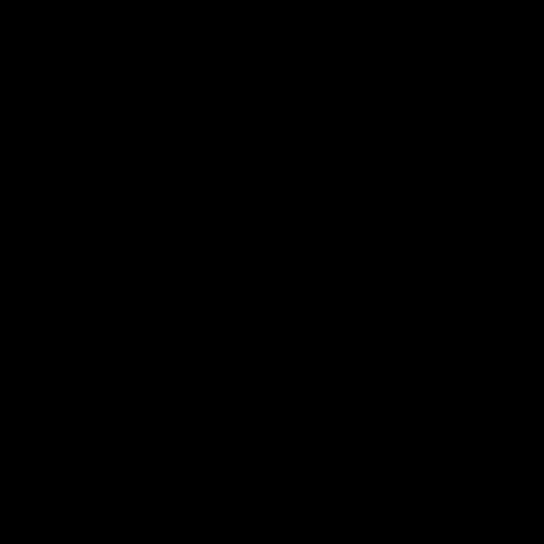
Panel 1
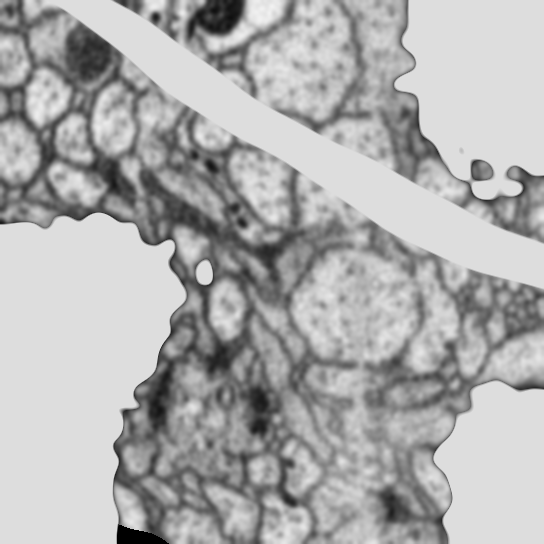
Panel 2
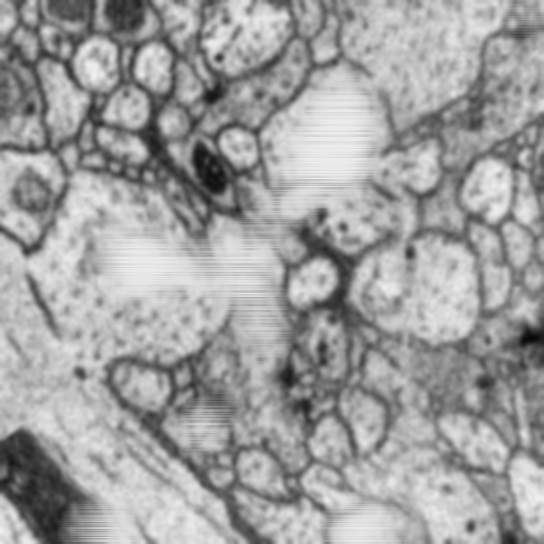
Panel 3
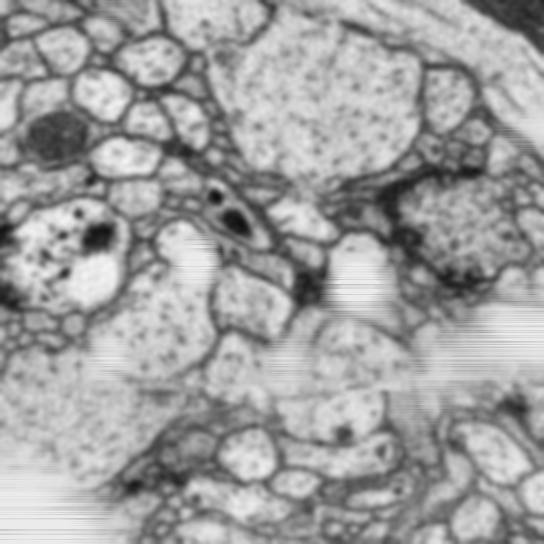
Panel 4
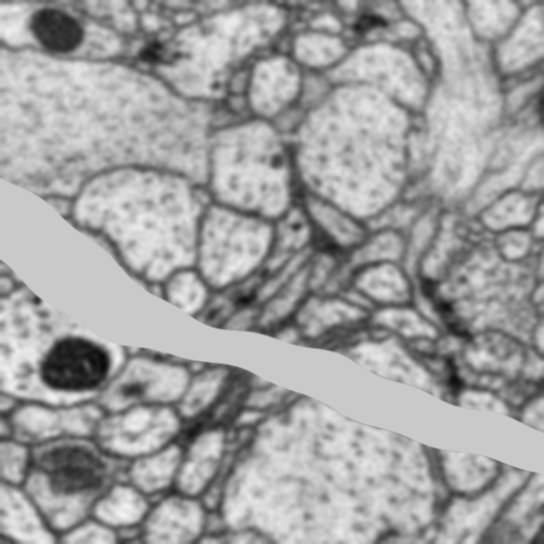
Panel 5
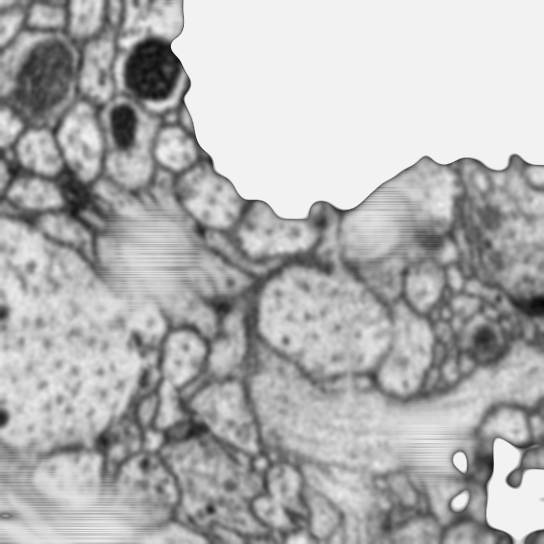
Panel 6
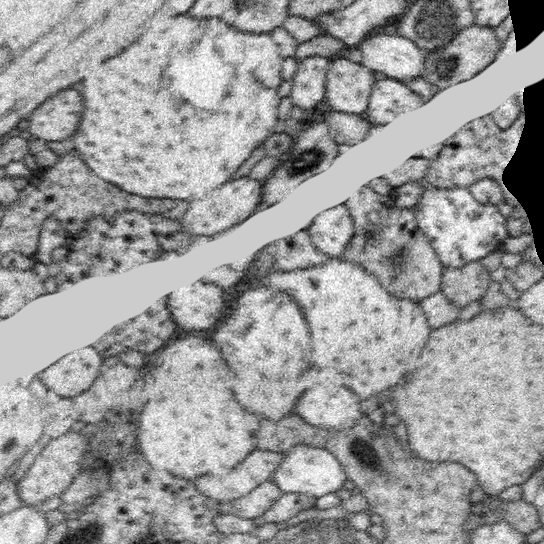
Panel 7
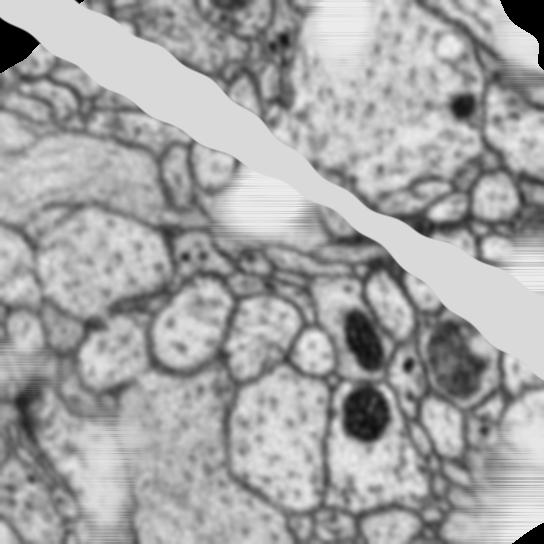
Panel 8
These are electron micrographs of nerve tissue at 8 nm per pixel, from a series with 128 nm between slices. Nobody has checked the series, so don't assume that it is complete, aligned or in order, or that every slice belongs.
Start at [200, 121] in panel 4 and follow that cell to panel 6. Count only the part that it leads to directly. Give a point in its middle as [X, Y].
[28, 192]

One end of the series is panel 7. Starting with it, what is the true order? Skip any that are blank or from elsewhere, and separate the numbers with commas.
7, 3, 4, 2, 5, 6, 8

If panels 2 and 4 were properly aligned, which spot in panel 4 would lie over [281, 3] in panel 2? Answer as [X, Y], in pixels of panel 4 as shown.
[95, 298]

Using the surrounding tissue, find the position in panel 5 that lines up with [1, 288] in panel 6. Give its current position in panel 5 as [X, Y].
[281, 529]

